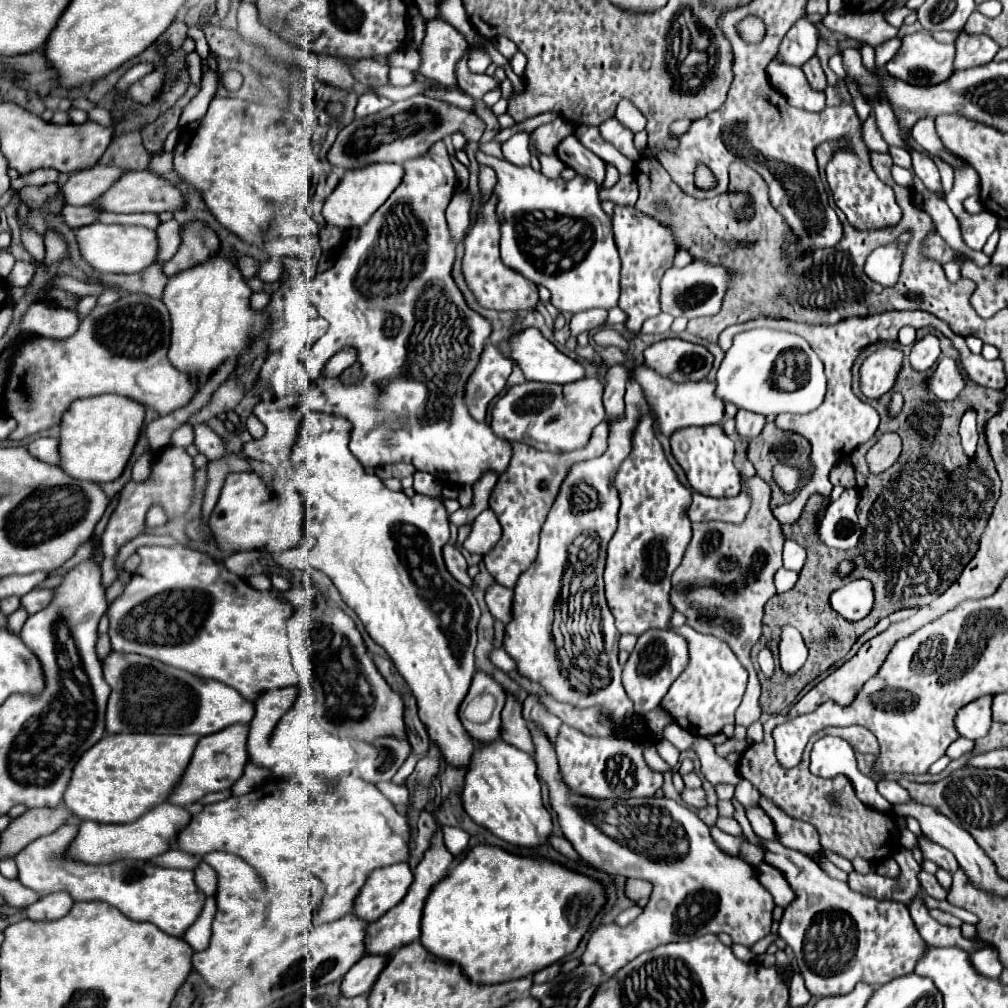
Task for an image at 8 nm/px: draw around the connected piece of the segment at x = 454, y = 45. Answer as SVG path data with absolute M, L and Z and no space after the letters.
M443 18L425 20L425 38L423 38L421 48L419 48L421 64L419 64L417 74L425 76L429 80L435 80L439 84L445 84L445 86L455 86L457 84L457 78L455 78L455 62L465 54L467 46L469 46L467 40L449 22L445 22Z

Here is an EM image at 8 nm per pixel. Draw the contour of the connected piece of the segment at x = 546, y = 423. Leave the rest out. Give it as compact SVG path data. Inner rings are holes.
M583 378L583 382L569 382L569 386L553 386L543 382L523 382L513 386L491 412L491 430L509 442L523 442L537 450L571 452L583 448L591 430L605 420L603 394L597 378Z

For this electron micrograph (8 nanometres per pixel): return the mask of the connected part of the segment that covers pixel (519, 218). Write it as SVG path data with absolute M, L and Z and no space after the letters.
M477 152L475 158L479 165L493 168L497 172L495 194L499 198L497 214L501 218L501 258L503 262L525 274L535 284L545 286L551 292L551 304L561 312L583 312L589 308L613 308L619 298L619 254L613 240L611 218L601 210L597 198L597 186L593 180L575 176L571 180L547 180L541 172L533 172L529 166L519 168L507 160Z

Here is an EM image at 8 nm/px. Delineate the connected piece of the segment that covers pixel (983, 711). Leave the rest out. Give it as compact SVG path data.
M981 696L957 712L957 732L963 738L977 740L989 734L991 728L991 696Z

